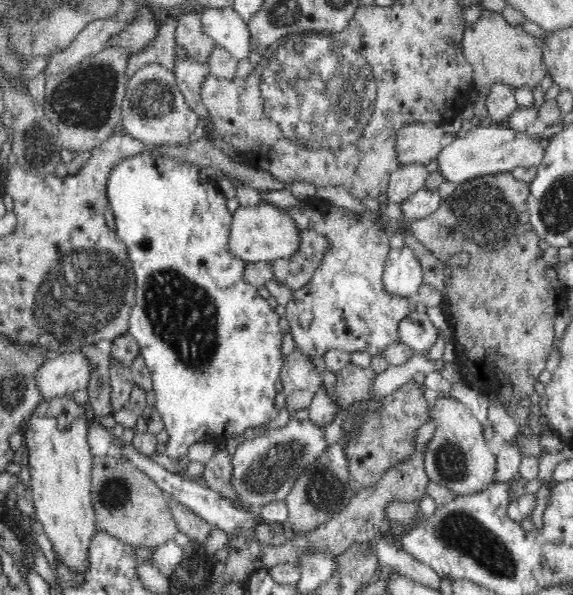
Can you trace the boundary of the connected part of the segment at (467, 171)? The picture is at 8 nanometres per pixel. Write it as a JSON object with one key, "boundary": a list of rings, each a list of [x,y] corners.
{"boundary":[[[485,122],[465,135],[455,137],[451,144],[438,153],[434,168],[438,168],[444,181],[459,185],[485,175],[510,172],[514,167],[537,166],[544,154],[539,140],[539,137],[531,138],[526,131],[513,131],[503,123]]]}

